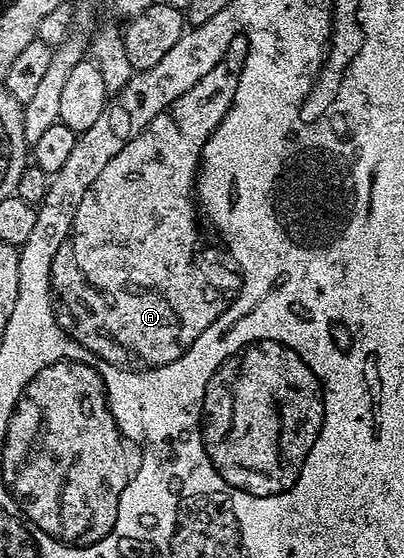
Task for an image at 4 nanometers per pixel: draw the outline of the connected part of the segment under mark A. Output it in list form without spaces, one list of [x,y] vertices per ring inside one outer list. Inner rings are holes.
[[[220,60],[205,78],[178,96],[137,138],[109,158],[105,170],[85,190],[85,198],[81,198],[71,223],[71,233],[51,263],[51,287],[58,303],[63,303],[75,319],[75,339],[119,368],[142,370],[177,362],[239,294],[241,277],[230,263],[218,264],[211,256],[195,256],[199,228],[195,225],[197,200],[193,193],[197,188],[199,162],[203,159],[205,142],[225,118],[237,94],[240,65],[229,61]],[[167,152],[171,152],[171,172],[166,172],[167,164],[163,161]]]

